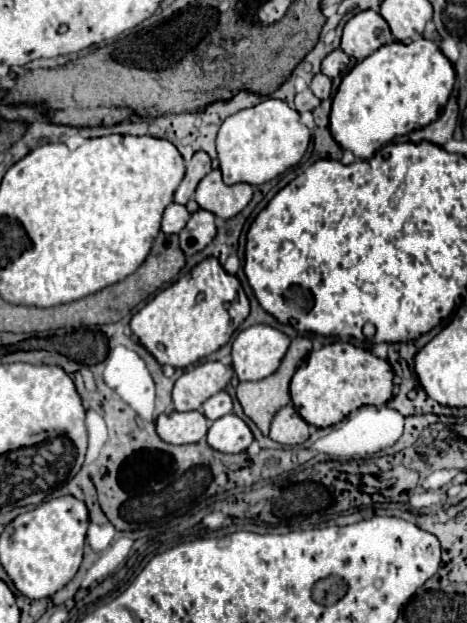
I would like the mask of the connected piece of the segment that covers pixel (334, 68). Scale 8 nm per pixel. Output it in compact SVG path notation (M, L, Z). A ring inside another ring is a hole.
M336 49L332 51L324 61L322 61L322 73L328 75L330 79L338 77L342 73L342 69L346 69L346 65L350 63L348 55L342 51L342 49Z

